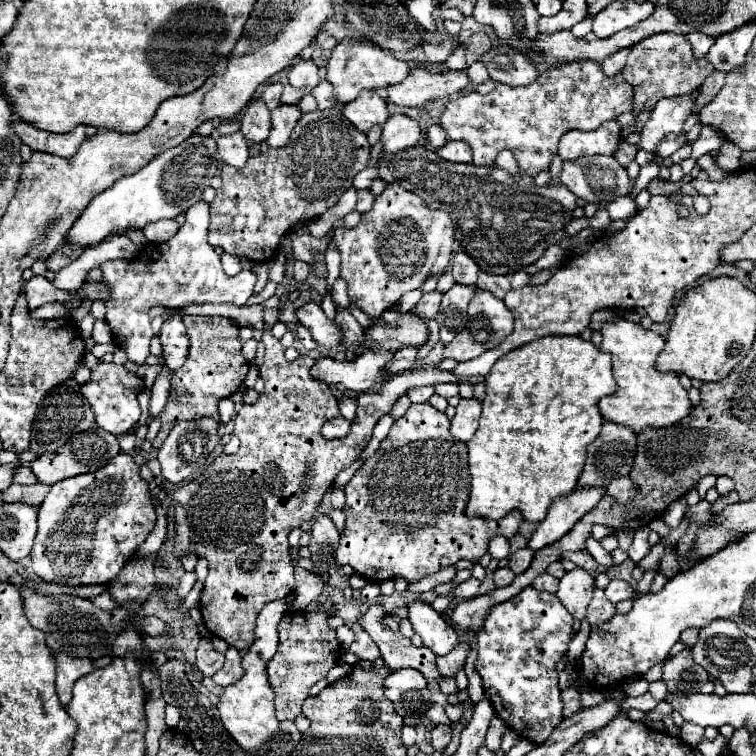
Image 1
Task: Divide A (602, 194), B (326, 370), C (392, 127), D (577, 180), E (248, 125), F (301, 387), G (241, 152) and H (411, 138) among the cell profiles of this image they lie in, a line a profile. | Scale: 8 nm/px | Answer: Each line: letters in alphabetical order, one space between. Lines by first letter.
A D
B
C H
E
F
G

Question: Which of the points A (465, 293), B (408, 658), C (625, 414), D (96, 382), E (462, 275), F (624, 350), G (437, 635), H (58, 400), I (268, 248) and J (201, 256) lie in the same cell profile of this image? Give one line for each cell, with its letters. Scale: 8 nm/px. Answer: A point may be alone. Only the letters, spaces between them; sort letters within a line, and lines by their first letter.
A
B
C F
D
E
G
H
I
J

